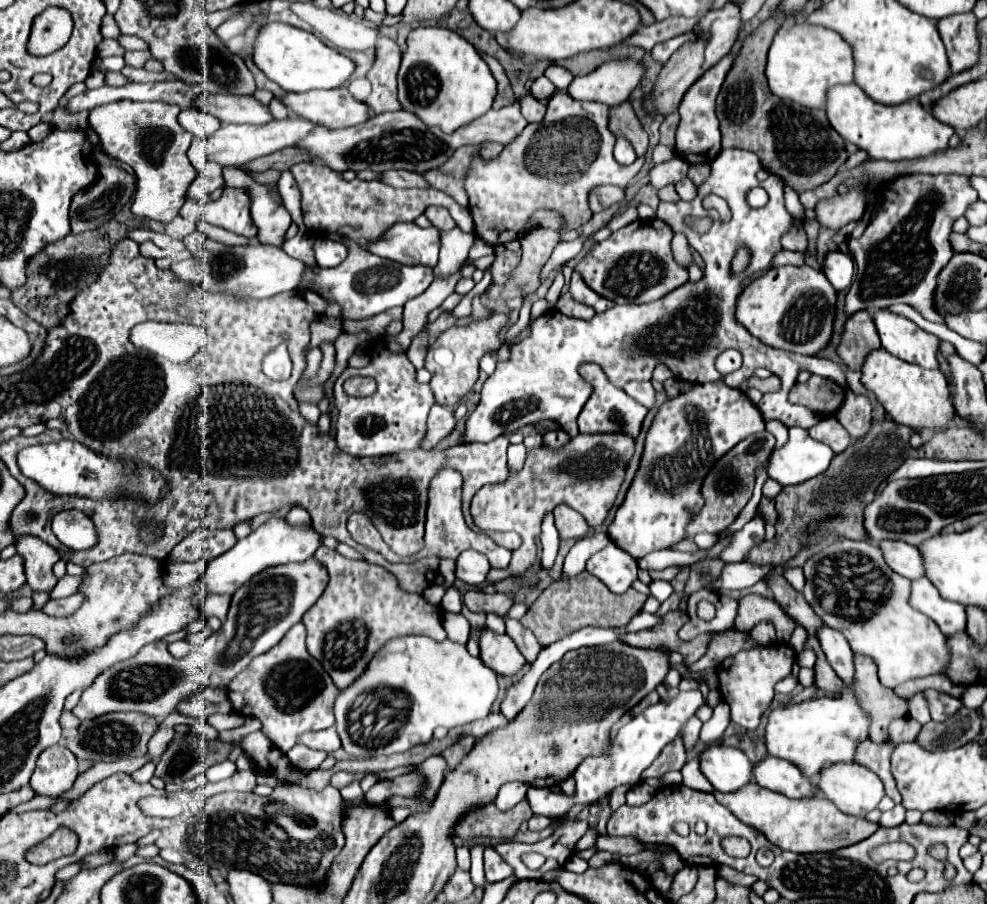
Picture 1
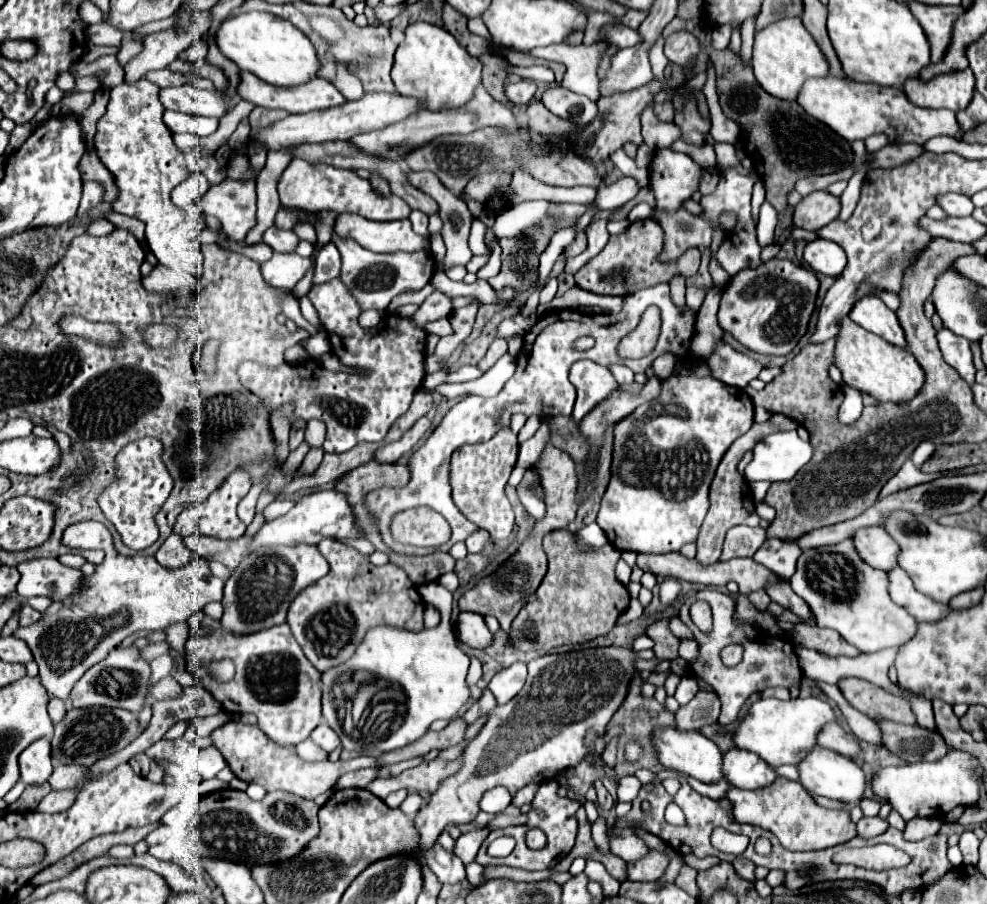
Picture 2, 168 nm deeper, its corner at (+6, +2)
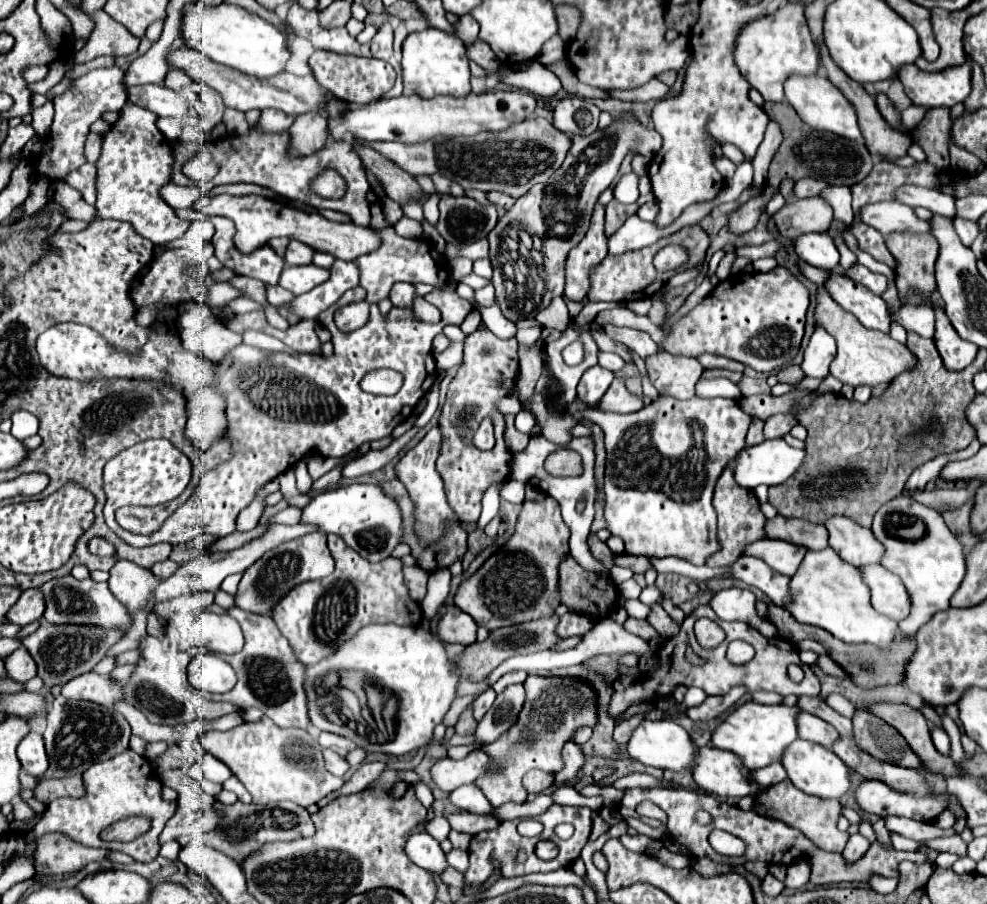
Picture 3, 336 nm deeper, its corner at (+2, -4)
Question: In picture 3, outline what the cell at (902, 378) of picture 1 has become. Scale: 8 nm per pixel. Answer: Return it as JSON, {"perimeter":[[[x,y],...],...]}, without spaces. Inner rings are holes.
{"perimeter":[[[819,286],[817,288],[817,306],[815,306],[815,326],[825,328],[837,342],[837,356],[831,362],[831,374],[849,386],[877,386],[877,384],[889,384],[893,378],[897,378],[901,372],[913,368],[915,360],[907,346],[893,340],[889,334],[869,330],[861,322],[855,320],[853,314],[845,312],[831,296],[829,292]]]}

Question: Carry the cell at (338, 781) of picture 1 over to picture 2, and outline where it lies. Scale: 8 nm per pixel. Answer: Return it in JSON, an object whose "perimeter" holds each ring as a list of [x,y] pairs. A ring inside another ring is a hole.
{"perimeter":[[[363,768],[363,770],[355,770],[349,774],[343,774],[337,780],[337,788],[365,788],[367,784],[371,784],[377,776],[377,768]]]}

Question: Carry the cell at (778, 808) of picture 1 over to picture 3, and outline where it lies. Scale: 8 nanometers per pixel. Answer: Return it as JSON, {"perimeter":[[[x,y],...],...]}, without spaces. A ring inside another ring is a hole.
{"perimeter":[[[783,780],[767,790],[761,790],[757,796],[755,812],[761,816],[769,816],[775,820],[785,822],[791,828],[801,830],[817,848],[825,852],[843,852],[849,834],[837,830],[837,818],[841,814],[841,802],[839,800],[817,800],[817,796],[805,796],[805,792],[799,792],[789,784],[789,780]]]}

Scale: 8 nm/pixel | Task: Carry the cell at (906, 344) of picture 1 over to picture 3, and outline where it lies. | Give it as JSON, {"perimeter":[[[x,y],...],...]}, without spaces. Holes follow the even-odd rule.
{"perimeter":[[[829,272],[823,284],[831,298],[847,312],[851,312],[863,326],[889,332],[889,312],[883,298],[875,296],[863,284],[845,278],[839,272]]]}

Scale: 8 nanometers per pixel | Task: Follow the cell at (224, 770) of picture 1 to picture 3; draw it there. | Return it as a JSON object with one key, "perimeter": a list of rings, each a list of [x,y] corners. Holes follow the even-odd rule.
{"perimeter":[[[205,754],[205,756],[203,756],[201,766],[203,766],[205,778],[211,780],[211,782],[219,782],[219,784],[223,784],[223,782],[233,774],[233,772],[229,770],[227,764],[223,764],[221,760],[217,760],[217,758],[211,756],[211,754]]]}

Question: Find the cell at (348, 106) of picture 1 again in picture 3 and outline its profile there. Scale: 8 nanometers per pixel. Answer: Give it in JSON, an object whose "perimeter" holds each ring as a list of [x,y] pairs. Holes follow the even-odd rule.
{"perimeter":[[[181,48],[181,50],[173,50],[169,52],[169,66],[175,70],[183,70],[187,72],[187,76],[191,76],[193,82],[205,84],[213,90],[217,90],[225,102],[227,108],[235,108],[241,112],[259,108],[277,108],[283,112],[289,112],[293,116],[299,116],[303,112],[319,112],[323,114],[323,108],[327,104],[327,92],[313,80],[313,76],[295,76],[289,72],[279,72],[277,76],[271,76],[269,80],[255,80],[255,76],[245,76],[243,72],[237,72],[235,68],[217,64],[213,60],[209,60],[207,56],[203,56],[201,52],[193,52],[191,48]]]}

